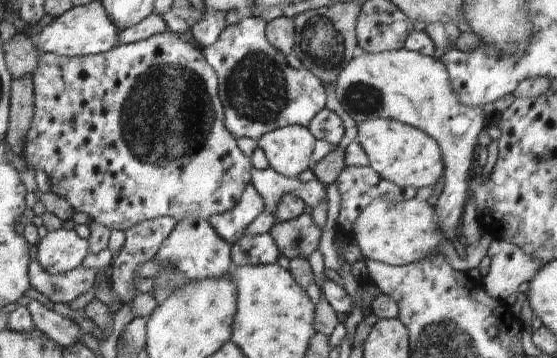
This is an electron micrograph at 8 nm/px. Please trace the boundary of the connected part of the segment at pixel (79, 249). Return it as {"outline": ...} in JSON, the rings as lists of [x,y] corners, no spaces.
{"outline":[[[62,227],[42,239],[38,259],[53,274],[63,274],[79,268],[90,253],[89,238],[82,238],[76,230]]]}

